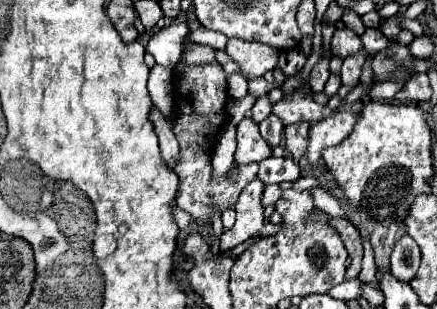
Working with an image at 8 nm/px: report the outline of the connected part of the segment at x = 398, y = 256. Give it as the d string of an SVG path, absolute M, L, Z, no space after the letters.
M402 235L402 239L396 241L396 245L392 249L392 255L390 255L392 273L408 283L416 275L418 263L420 263L418 245L408 235Z

